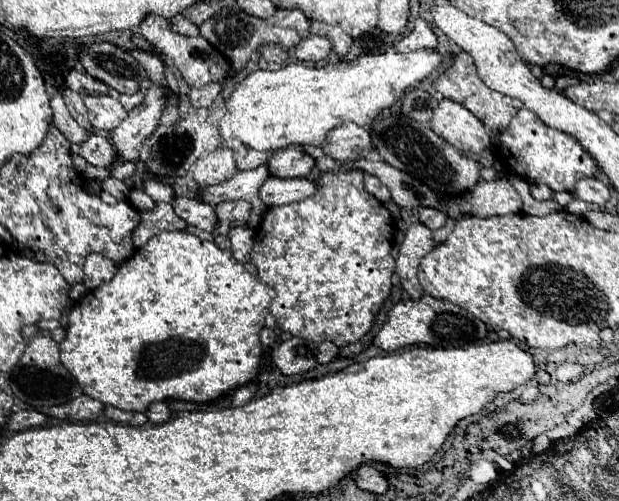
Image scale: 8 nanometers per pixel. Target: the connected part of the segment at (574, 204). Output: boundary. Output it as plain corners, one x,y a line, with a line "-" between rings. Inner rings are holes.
572,199
570,205
568,205
568,211
574,213
574,215
586,215
590,211
598,211
600,207
598,205
592,205
592,203
586,203
586,201
578,201
578,199

